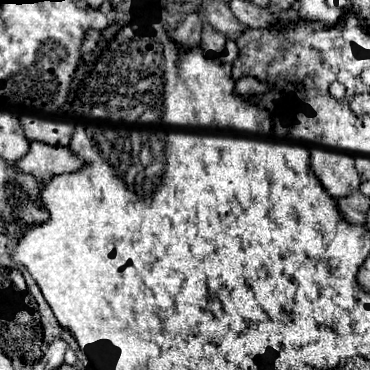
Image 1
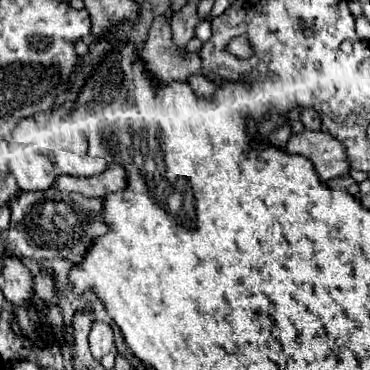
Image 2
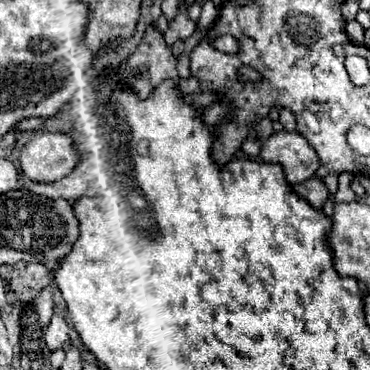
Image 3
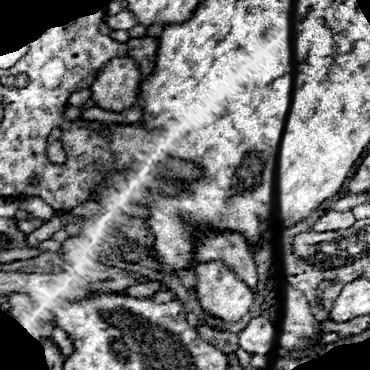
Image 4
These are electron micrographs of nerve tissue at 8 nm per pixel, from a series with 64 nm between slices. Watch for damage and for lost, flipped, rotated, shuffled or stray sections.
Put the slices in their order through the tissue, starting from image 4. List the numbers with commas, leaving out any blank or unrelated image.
4, 3, 2, 1

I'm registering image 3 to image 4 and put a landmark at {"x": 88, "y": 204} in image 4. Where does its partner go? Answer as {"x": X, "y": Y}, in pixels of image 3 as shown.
{"x": 185, "y": 84}

